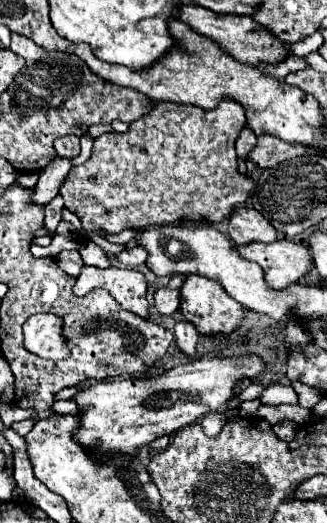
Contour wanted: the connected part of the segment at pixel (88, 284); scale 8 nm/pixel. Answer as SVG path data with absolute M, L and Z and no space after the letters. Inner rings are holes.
M83 266L81 274L77 276L73 292L77 296L85 296L97 288L107 290L125 310L139 314L148 319L147 309L147 280L139 270L131 268L95 268Z

